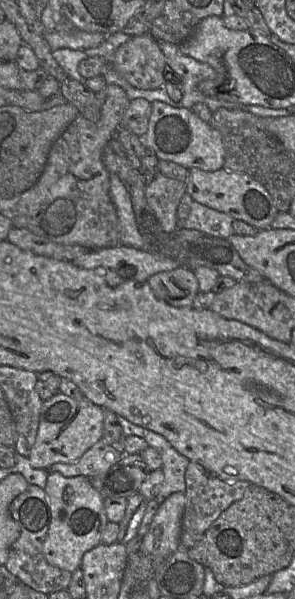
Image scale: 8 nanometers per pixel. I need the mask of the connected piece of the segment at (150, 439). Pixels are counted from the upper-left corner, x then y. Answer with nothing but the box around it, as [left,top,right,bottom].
[117,416,190,503]

